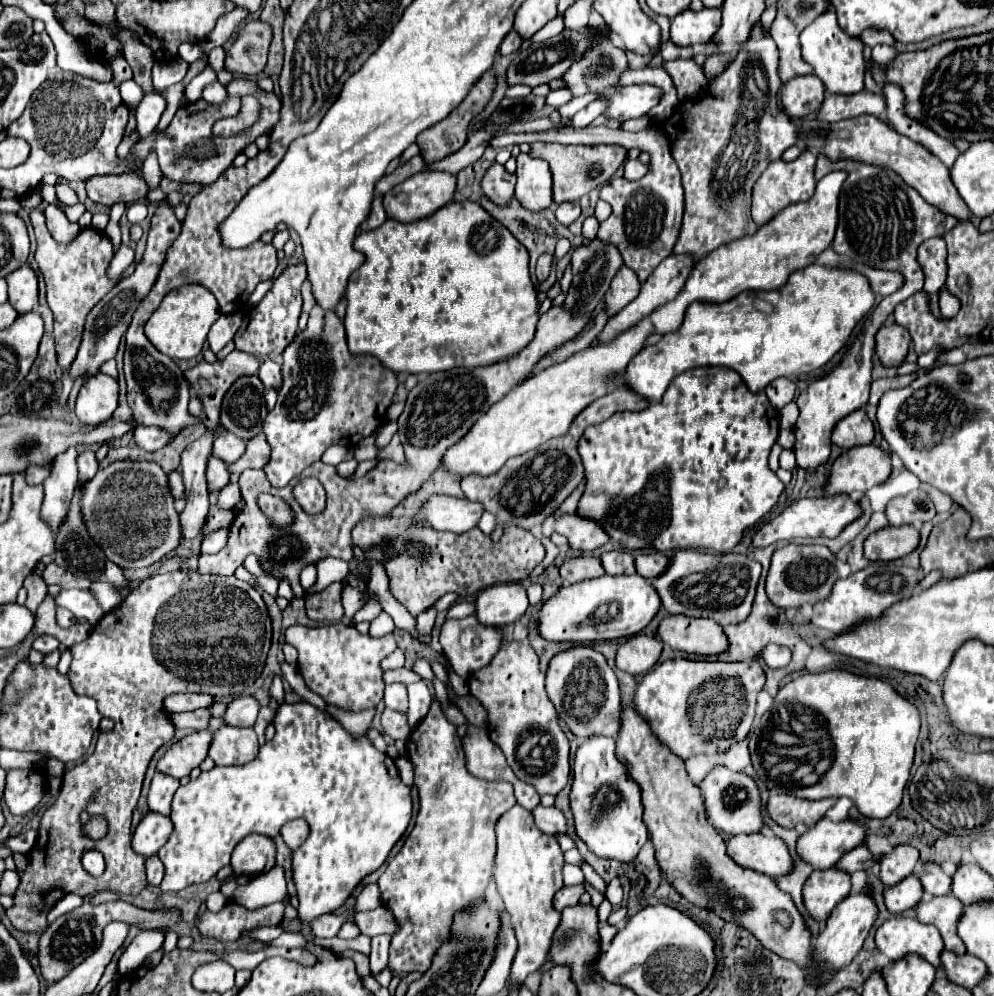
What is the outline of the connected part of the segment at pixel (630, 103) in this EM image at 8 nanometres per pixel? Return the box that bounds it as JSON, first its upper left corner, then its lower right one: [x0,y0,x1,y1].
[560,36,662,120]

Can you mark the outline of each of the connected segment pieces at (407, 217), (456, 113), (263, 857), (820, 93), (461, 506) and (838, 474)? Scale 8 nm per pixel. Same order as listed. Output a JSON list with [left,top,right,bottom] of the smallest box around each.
[[382,170,456,222],[416,72,494,162],[232,834,276,876],[778,76,824,118],[420,494,484,534],[824,446,890,496]]

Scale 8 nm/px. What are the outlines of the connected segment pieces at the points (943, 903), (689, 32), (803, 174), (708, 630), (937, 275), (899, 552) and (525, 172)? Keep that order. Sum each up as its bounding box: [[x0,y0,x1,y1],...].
[[914,892,966,954],[670,8,720,46],[752,150,816,226],[658,616,728,656],[918,238,946,316],[864,526,920,562],[516,152,554,212]]

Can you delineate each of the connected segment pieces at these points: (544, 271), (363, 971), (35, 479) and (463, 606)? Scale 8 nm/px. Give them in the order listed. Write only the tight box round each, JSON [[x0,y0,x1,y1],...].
[[536,254,552,282],[338,950,370,976],[26,466,48,484],[446,600,474,620]]

